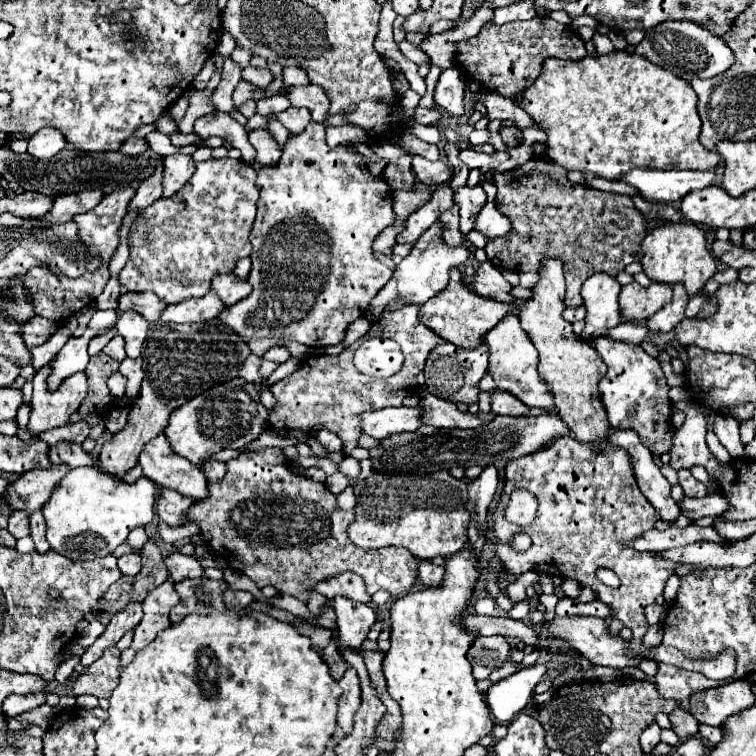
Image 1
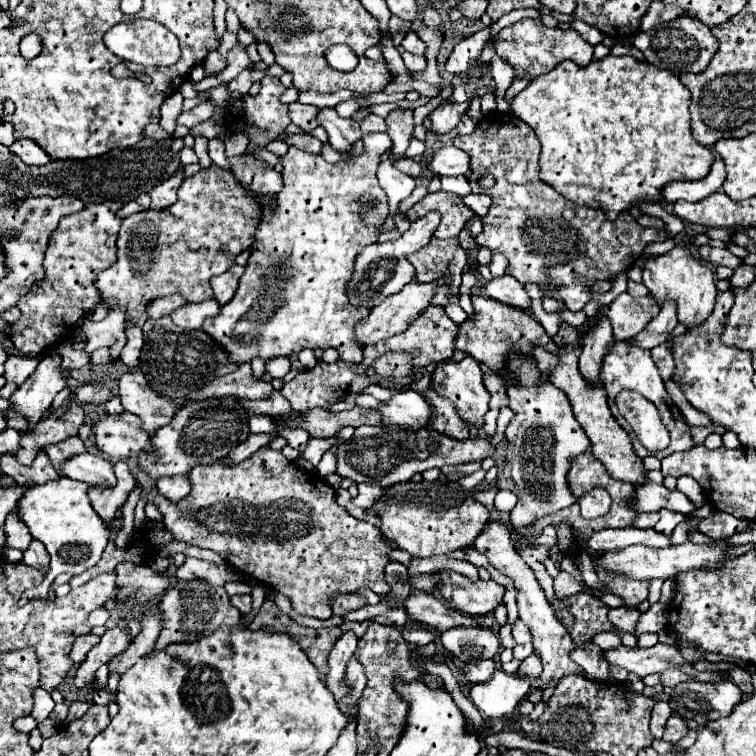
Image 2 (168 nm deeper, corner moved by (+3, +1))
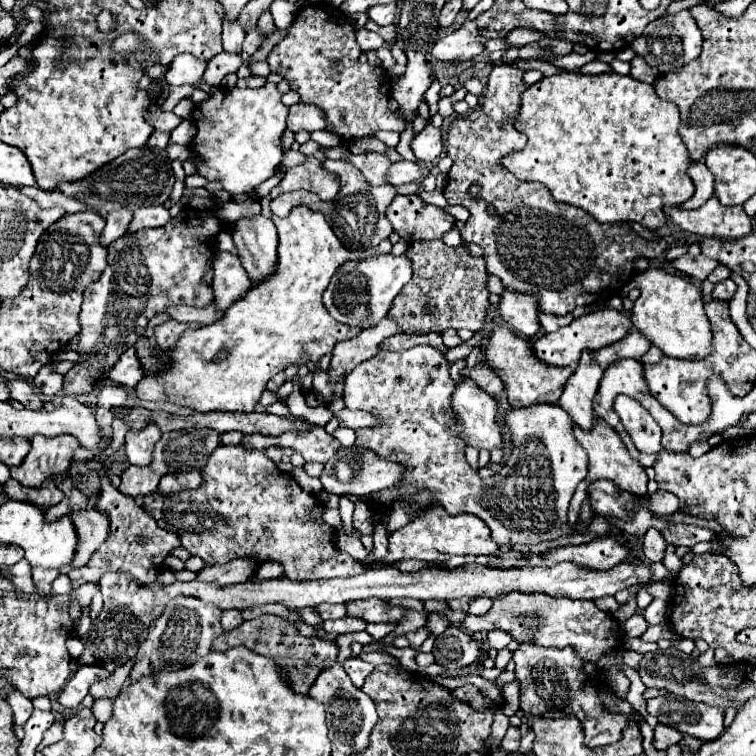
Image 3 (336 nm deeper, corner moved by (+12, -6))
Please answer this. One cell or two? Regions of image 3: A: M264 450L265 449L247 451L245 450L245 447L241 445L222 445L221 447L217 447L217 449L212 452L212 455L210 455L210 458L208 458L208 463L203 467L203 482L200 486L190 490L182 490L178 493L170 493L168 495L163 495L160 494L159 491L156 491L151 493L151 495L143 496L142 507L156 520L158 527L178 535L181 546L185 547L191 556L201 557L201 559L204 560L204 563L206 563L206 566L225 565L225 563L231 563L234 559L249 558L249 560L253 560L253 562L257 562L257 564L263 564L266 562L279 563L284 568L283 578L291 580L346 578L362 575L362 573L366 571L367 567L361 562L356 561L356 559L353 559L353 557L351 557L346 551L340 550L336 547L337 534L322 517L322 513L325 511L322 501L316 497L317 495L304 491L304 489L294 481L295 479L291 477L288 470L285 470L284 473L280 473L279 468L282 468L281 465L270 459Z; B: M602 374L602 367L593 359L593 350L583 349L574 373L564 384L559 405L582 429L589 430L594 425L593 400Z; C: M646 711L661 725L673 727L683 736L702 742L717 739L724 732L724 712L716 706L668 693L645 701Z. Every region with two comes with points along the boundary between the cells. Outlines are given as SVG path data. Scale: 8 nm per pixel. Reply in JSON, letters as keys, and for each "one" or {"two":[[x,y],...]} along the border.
{"A":"one","B":"one","C":"one"}

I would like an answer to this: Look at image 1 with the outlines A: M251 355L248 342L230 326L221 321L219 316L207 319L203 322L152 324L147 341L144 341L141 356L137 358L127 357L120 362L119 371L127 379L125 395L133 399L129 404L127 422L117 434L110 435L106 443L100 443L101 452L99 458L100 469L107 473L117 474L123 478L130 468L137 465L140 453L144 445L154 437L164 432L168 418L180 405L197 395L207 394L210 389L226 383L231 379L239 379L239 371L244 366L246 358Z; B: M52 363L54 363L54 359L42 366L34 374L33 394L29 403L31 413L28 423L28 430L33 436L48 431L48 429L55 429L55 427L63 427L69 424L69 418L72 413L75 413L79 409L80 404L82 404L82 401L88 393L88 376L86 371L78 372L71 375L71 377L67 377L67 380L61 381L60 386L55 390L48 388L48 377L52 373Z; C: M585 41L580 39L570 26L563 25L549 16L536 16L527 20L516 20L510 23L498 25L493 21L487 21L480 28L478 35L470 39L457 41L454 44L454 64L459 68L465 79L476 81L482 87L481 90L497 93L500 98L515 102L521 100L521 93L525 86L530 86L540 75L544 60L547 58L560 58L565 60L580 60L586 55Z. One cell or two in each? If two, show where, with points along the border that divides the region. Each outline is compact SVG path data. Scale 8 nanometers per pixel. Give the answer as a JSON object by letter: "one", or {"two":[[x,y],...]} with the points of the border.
{"A":{"two":[[141,356],[144,374],[137,396],[133,399]]},"B":"one","C":"one"}

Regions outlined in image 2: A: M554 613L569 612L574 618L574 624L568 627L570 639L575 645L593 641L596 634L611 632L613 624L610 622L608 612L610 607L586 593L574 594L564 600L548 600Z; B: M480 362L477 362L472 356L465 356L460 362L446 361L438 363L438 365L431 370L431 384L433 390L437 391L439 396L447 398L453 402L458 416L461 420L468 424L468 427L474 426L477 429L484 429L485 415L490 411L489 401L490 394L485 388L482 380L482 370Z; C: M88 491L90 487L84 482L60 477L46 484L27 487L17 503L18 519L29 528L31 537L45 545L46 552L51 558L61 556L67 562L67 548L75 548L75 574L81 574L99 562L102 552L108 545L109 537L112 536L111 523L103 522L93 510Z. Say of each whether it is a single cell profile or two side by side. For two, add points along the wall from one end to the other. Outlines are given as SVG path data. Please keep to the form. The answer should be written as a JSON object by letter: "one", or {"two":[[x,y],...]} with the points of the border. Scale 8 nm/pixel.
{"A":"one","B":"one","C":"one"}

